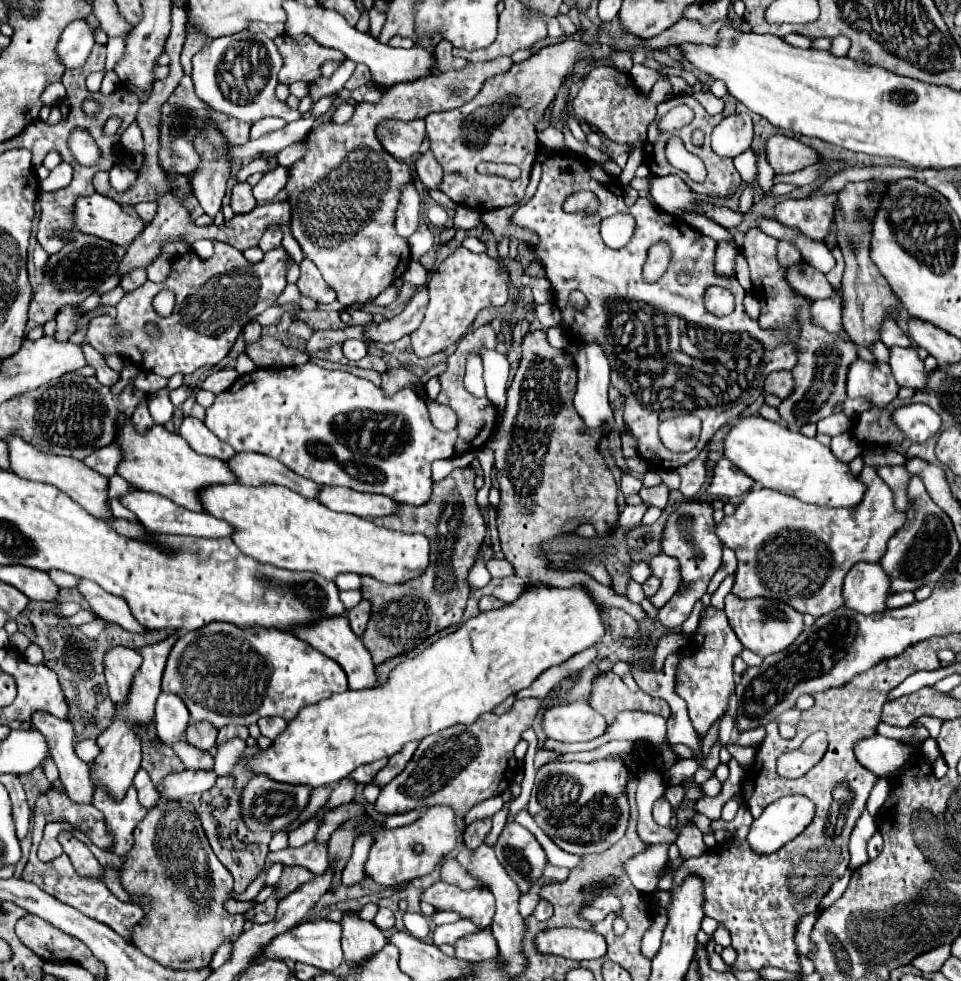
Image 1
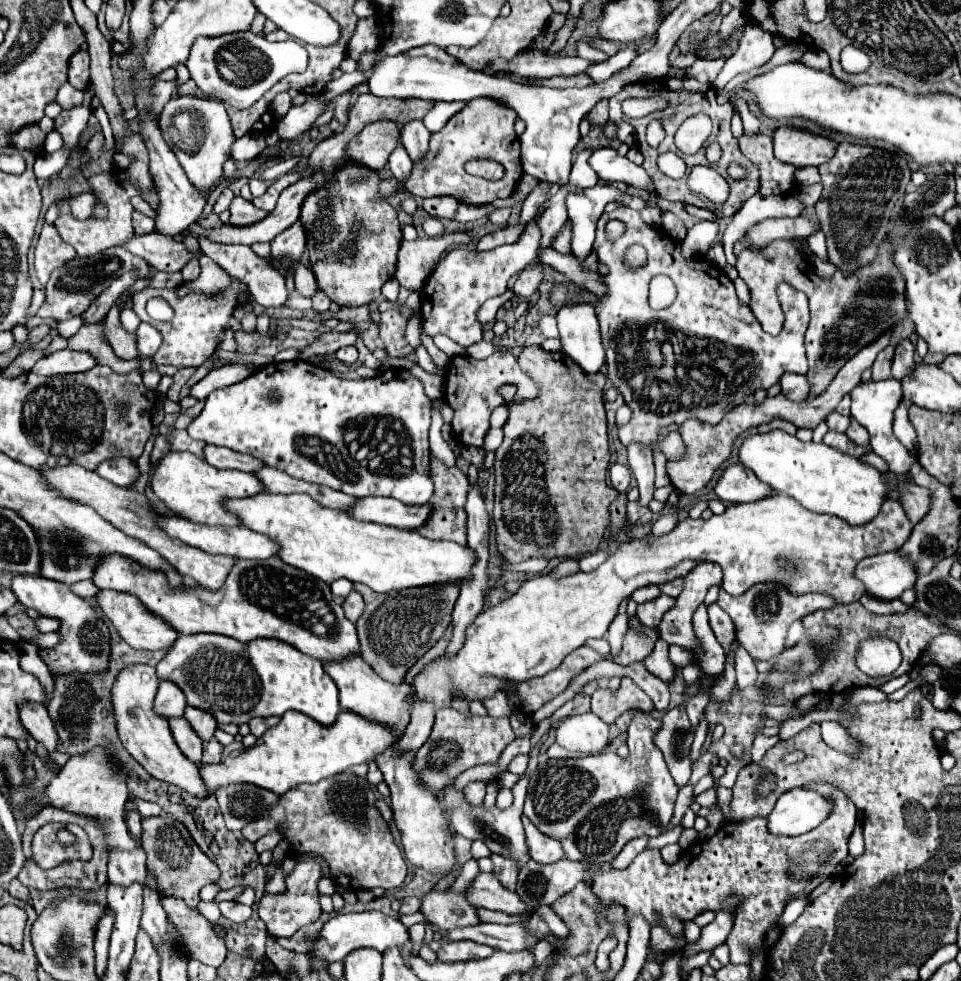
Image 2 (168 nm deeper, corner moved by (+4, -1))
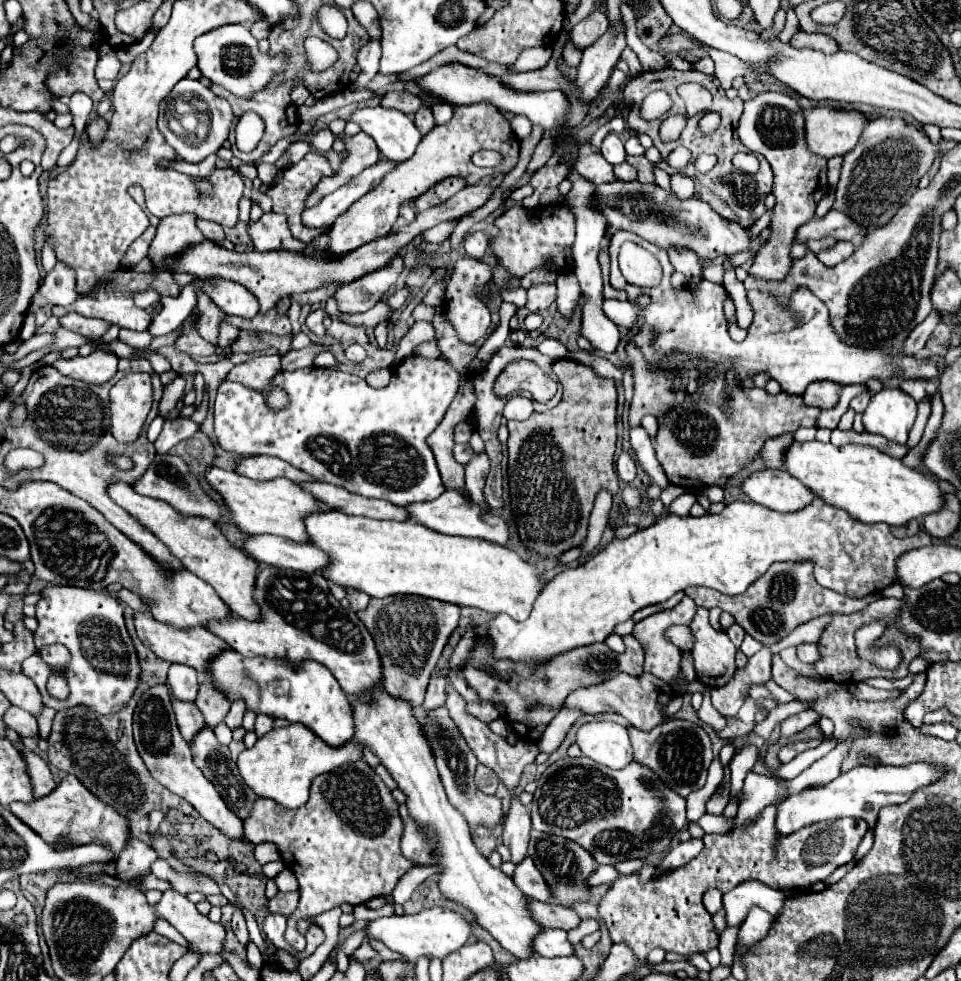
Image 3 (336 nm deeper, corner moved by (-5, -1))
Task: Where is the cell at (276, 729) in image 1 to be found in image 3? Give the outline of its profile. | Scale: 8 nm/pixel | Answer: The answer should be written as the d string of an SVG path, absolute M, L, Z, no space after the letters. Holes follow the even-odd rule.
M257 714L257 722L255 722L255 734L261 738L265 736L269 730L273 730L275 726L279 726L279 722L275 722L275 718L265 716L265 714Z

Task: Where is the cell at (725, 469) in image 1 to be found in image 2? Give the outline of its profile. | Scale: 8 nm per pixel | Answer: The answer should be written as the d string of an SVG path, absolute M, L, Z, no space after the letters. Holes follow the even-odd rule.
M732 464L724 470L716 490L714 490L722 500L736 504L736 502L756 502L762 500L766 496L772 496L772 488L768 484L762 484L762 480L758 480L754 476L754 472L750 472L746 466L742 464Z

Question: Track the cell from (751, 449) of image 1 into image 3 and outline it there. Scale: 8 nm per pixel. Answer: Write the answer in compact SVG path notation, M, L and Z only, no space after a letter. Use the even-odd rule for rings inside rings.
M793 442L787 452L783 454L783 470L787 470L791 476L795 476L801 484L805 484L807 488L811 488L811 492L815 496L819 496L825 504L833 506L833 508L841 508L845 510L851 518L863 522L863 524L877 524L877 522L885 522L891 526L901 526L907 524L913 518L923 518L935 510L941 508L941 488L937 484L937 480L929 474L917 472L913 468L907 468L901 464L901 460L895 460L883 452L879 452L877 448L869 448L869 446L859 446L859 444L849 444L849 446L833 446L823 444L823 442Z

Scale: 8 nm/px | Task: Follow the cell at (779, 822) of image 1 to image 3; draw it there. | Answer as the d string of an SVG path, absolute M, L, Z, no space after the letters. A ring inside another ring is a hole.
M909 764L909 766L859 766L849 770L847 774L841 774L833 782L825 786L811 786L801 790L799 794L789 796L785 802L777 806L777 832L791 834L797 832L803 826L817 824L823 820L837 820L843 816L863 818L869 828L877 822L877 812L887 804L903 804L909 800L909 796L925 786L935 782L943 774L943 768L935 768L929 764Z

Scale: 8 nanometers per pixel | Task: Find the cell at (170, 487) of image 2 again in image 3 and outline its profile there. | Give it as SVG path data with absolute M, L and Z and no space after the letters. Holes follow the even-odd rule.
M217 466L207 468L205 480L213 490L219 492L225 506L231 512L233 524L245 534L275 534L295 542L307 542L307 534L303 528L303 516L319 510L319 502L311 500L307 492L303 492L295 482L287 478L275 480L251 480L243 478L235 472L221 470Z

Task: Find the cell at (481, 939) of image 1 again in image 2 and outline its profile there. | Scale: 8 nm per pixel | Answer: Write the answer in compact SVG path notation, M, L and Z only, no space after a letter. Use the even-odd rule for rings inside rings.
M446 942L438 952L438 960L442 962L458 962L458 960L474 960L474 958L486 958L494 950L488 946L480 946L474 942Z

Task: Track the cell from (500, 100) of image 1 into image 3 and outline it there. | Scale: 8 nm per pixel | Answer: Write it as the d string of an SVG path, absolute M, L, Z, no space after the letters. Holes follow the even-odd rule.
M491 104L459 106L459 108L455 108L455 114L453 114L453 118L451 118L449 124L435 126L433 132L429 132L419 142L417 152L409 160L405 160L403 164L397 164L391 172L387 172L387 176L371 192L367 192L359 202L351 204L351 208L343 216L339 216L339 220L335 220L335 228L329 234L331 242L329 242L327 250L339 256L339 254L351 252L351 250L355 250L355 248L359 248L359 246L363 246L363 244L367 244L367 242L371 242L371 240L375 240L379 236L385 236L387 232L391 232L387 228L391 228L395 224L397 216L399 216L399 206L403 206L403 204L419 198L423 192L427 192L429 188L433 188L435 184L439 184L445 178L463 178L467 182L467 186L475 186L483 178L511 172L517 166L517 160L519 160L519 138L513 134L509 120L499 110L495 110L495 106L491 106ZM479 150L497 150L497 152L503 154L505 162L501 166L497 166L497 168L477 168L469 158L473 156L473 152L479 152Z

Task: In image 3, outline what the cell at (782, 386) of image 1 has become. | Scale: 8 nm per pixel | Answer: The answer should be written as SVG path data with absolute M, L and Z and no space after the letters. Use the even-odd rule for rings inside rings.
M811 382L803 394L803 402L817 408L831 408L839 400L839 384L835 382Z

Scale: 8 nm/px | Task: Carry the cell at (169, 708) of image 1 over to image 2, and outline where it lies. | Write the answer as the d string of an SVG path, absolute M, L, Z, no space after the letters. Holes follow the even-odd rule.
M168 680L160 682L154 710L164 718L176 718L184 714L184 706L186 706L184 692L176 684L170 684Z

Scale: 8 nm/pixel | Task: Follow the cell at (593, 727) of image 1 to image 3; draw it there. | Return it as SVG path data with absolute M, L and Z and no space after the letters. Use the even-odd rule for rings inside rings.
M587 722L577 730L577 746L585 756L595 760L597 764L609 766L609 768L623 768L627 762L633 760L631 742L627 736L627 728L617 722Z

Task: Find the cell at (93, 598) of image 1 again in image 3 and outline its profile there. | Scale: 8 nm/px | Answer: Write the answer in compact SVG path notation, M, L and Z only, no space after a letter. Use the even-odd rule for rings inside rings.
M135 612L133 614L133 624L137 630L139 640L151 648L159 658L169 660L169 662L179 662L179 664L187 664L191 668L197 668L197 672L205 670L205 660L209 660L213 654L221 652L223 648L229 648L227 644L223 644L223 640L219 640L217 636L213 636L211 632L207 632L205 628L175 628L171 624L163 624L159 620L155 620L149 612Z

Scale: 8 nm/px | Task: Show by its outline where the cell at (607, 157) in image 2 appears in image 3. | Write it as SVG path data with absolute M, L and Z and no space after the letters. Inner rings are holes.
M609 134L605 140L603 140L603 146L601 146L601 154L603 158L609 162L609 164L623 164L625 158L627 158L627 152L623 148L623 142L619 140L617 134Z

